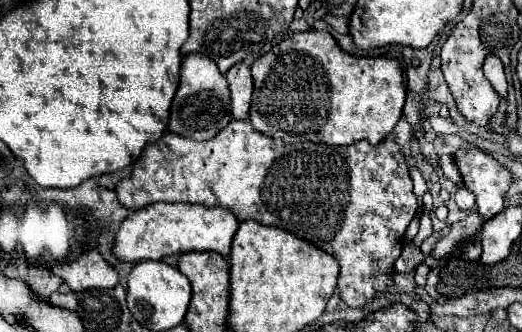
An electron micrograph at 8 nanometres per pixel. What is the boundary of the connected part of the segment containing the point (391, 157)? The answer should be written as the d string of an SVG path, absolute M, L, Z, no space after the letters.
M230 121L228 127L210 141L192 141L164 133L160 141L150 143L146 149L140 163L134 163L132 177L122 179L114 189L126 209L140 209L156 201L198 203L206 207L226 207L238 221L254 219L286 229L336 257L340 263L338 291L350 307L366 305L378 291L392 285L392 267L402 251L404 231L418 207L406 159L394 141L384 139L378 147L366 141L348 147L328 147L306 141L294 147L258 133L250 121Z

